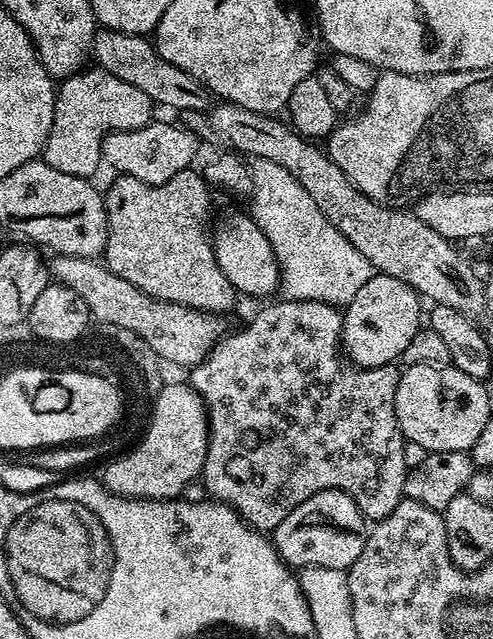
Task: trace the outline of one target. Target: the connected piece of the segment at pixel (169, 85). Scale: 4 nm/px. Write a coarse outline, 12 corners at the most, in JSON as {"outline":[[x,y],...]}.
{"outline":[[141,34],[95,36],[98,69],[156,107],[203,110],[211,91]]}

